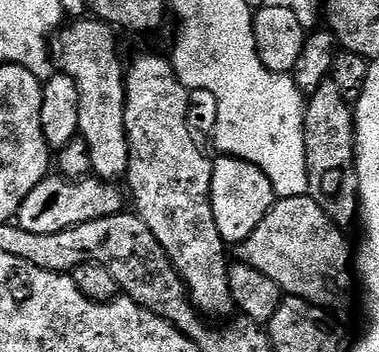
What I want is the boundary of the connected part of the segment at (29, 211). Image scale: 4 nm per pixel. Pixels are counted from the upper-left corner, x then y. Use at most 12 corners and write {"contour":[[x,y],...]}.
{"contour":[[56,173],[18,212],[26,233],[62,233],[119,215],[126,195],[99,177]]}

